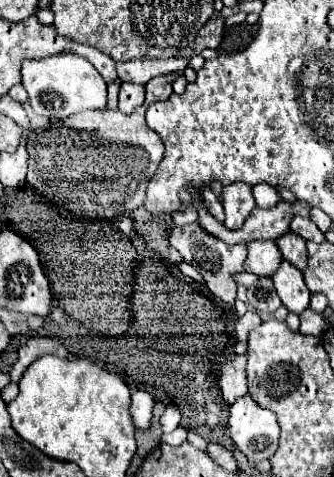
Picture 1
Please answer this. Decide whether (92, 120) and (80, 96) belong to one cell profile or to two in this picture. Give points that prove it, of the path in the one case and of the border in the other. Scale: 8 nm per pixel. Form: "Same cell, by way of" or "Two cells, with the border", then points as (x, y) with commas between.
Two cells, with the border (62, 119), (67, 119), (68, 117), (75, 115), (76, 113), (81, 113), (87, 110), (103, 111), (104, 109), (107, 109)

